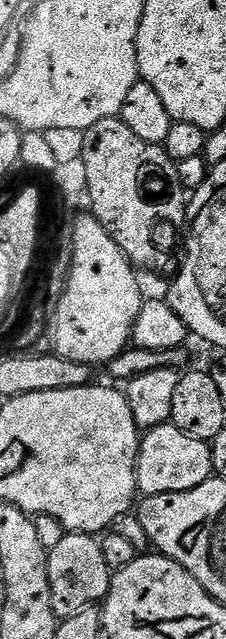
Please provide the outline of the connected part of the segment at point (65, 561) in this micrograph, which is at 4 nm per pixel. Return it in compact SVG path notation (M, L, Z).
M65 534L61 543L48 551L47 573L51 608L56 617L66 618L106 600L113 569L105 562L105 554L101 554L99 540L94 535Z

